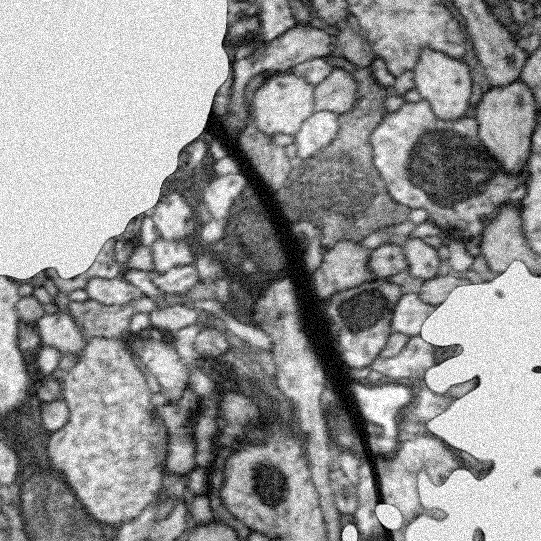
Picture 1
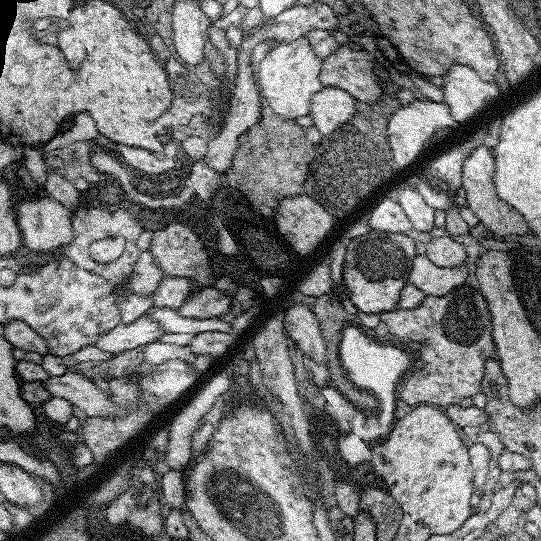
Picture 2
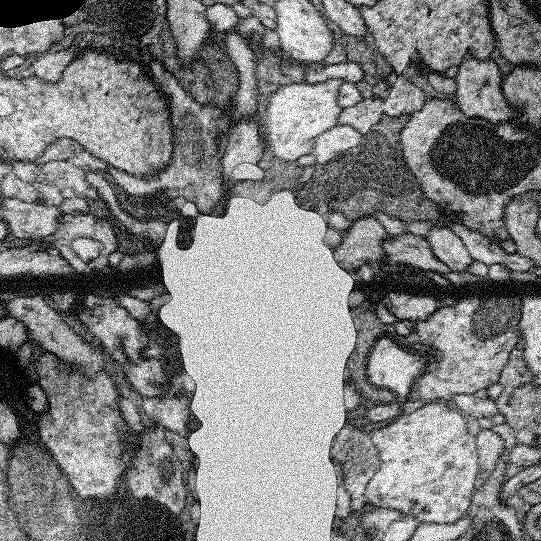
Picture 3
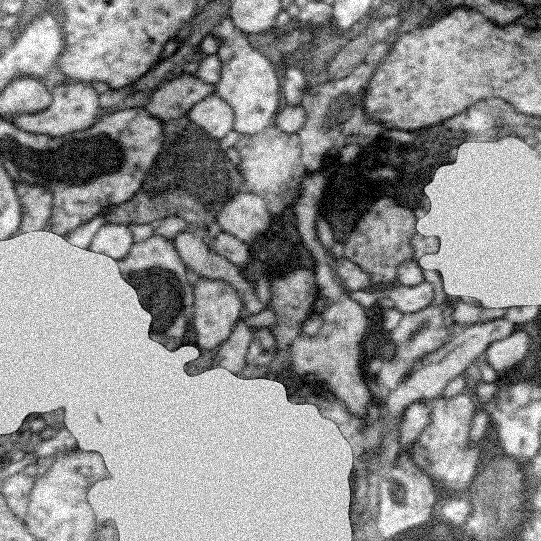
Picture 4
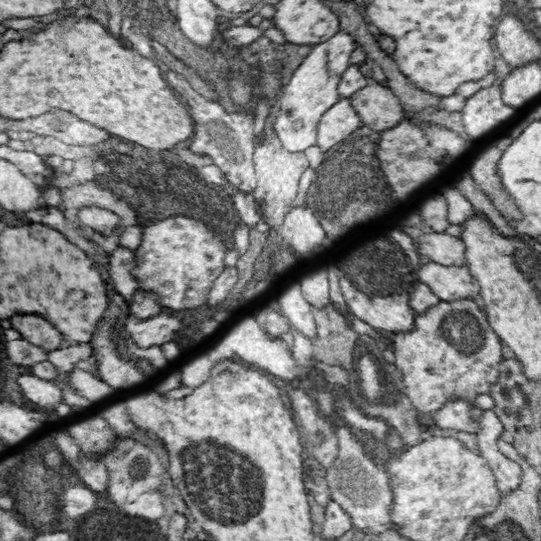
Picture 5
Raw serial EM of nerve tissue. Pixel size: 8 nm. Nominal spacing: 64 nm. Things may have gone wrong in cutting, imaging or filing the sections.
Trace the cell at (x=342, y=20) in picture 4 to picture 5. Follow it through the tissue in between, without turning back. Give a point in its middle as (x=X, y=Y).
(x=196, y=13)

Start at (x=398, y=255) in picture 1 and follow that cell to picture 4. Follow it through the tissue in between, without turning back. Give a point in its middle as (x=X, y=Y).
(x=156, y=252)

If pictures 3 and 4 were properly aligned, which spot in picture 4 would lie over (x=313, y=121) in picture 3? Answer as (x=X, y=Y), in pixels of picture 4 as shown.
(x=239, y=94)

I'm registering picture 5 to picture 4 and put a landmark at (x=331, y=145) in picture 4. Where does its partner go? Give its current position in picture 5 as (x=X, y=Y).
(x=227, y=165)

